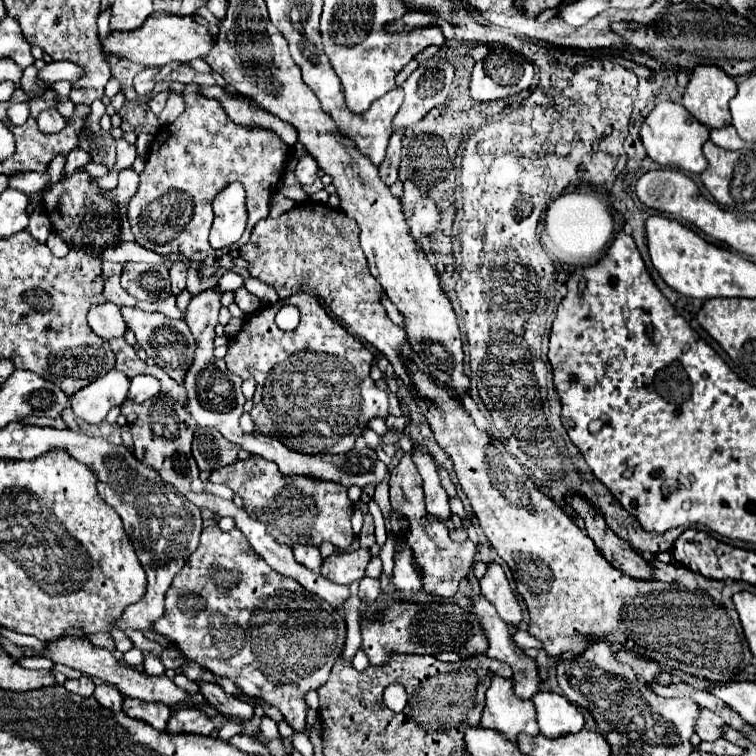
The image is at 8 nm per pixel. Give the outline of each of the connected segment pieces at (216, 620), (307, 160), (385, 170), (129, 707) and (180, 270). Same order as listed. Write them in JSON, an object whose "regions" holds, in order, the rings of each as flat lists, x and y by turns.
{"regions":[[[220,527,202,531,200,545,166,593,166,611,154,629,216,677,228,677,242,693,278,707,296,733,306,729,306,693,326,683,346,641,342,613,322,599,298,595,298,583,262,563,242,531,224,533]],[[304,155,304,157,300,157,294,173,296,173,296,177,298,177,298,181,302,185,312,185,316,181,316,177,318,177,318,169,320,167,318,167,316,159,312,155]],[[394,131,392,133,386,159,378,169,380,177,384,179,386,185,392,185,394,181,398,181,398,167,400,167,400,155,402,155,402,137,404,137,404,131]],[[124,699,124,713,152,725,158,731,166,731,166,723,172,715,164,703,142,703,140,699]],[[182,261,172,263,170,281,172,281,172,293,174,295,178,295,182,289,186,289,186,265]]]}

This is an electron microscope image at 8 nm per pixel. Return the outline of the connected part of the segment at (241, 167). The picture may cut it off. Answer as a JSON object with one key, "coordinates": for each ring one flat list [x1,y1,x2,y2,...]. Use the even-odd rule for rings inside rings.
{"coordinates":[[196,83,186,85,184,101,186,101,184,113,172,125,164,125,164,131,158,131,154,137,152,149,146,157,146,167,140,173,140,187,128,205,128,221,130,221,132,233,136,237,136,243,140,243,142,247,152,249,160,255,182,253,192,263,202,263,208,255,224,255,232,249,240,249,242,245,246,245,254,225,260,219,268,217,268,201,278,191,276,187,280,185,280,181,284,177,282,161,286,161,286,157,290,155,290,145,286,145,270,129,244,127,244,125,234,123,228,117,228,113,224,111,224,107,220,105,220,101,198,95],[234,181,242,183,242,187,246,191,248,225,246,225,246,231,240,237,240,241,234,243,234,247,216,251,216,249,212,249,212,245,208,241,208,233,210,233,212,219,214,219,210,203,212,203,216,193,220,193,222,189,226,189]]}

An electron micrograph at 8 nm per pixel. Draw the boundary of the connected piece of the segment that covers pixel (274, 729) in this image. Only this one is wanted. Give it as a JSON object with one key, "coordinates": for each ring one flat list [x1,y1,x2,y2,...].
{"coordinates":[[262,717,262,721,260,721,260,735,264,737,264,739,276,739,276,737,280,737,280,733,278,733,278,725,270,719,270,717]]}

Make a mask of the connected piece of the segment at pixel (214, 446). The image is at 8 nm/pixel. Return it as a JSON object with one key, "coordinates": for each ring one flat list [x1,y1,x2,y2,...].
{"coordinates":[[198,427,196,433,194,433,192,455,194,455,200,469,214,471,214,469,224,467,228,463,234,463,238,451,240,451,240,447,236,447,234,443,228,443,214,429]]}

